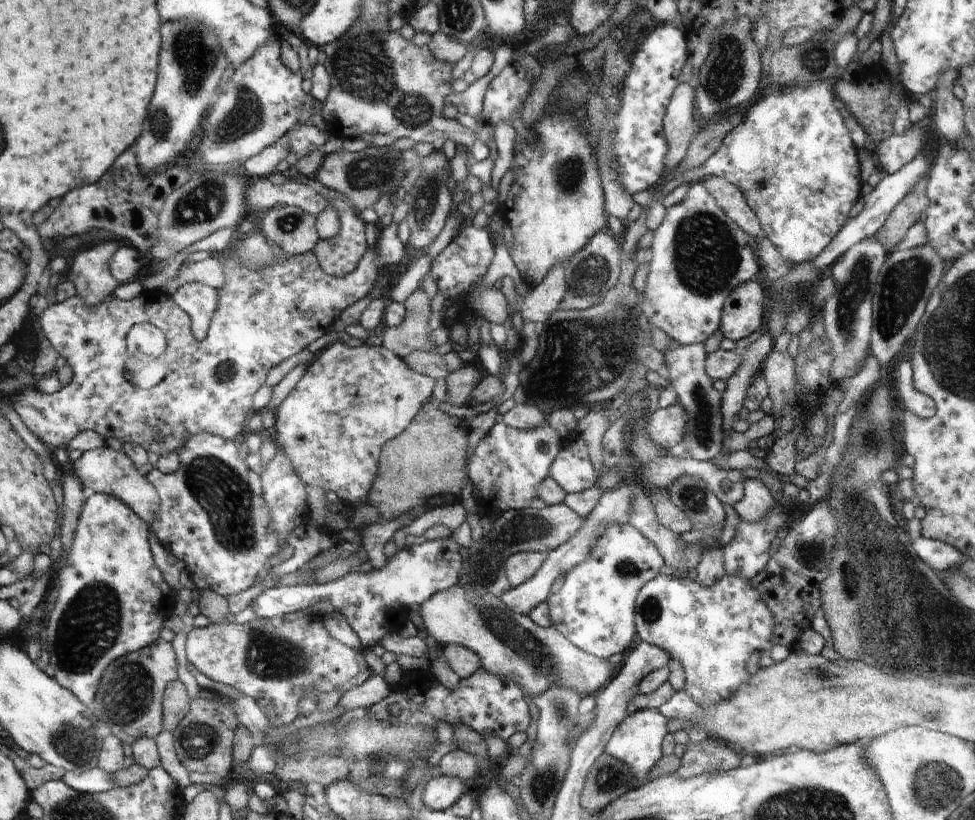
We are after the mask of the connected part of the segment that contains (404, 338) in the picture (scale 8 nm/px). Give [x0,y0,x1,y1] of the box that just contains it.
[383,284,438,359]

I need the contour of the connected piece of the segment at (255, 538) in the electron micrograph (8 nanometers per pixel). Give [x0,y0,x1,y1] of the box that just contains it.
[122,431,282,597]

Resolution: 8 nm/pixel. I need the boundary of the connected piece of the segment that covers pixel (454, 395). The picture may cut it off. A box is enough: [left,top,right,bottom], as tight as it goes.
[446,362,482,405]

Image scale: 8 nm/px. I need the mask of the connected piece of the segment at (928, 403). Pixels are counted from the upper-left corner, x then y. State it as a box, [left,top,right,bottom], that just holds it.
[894,360,936,419]

